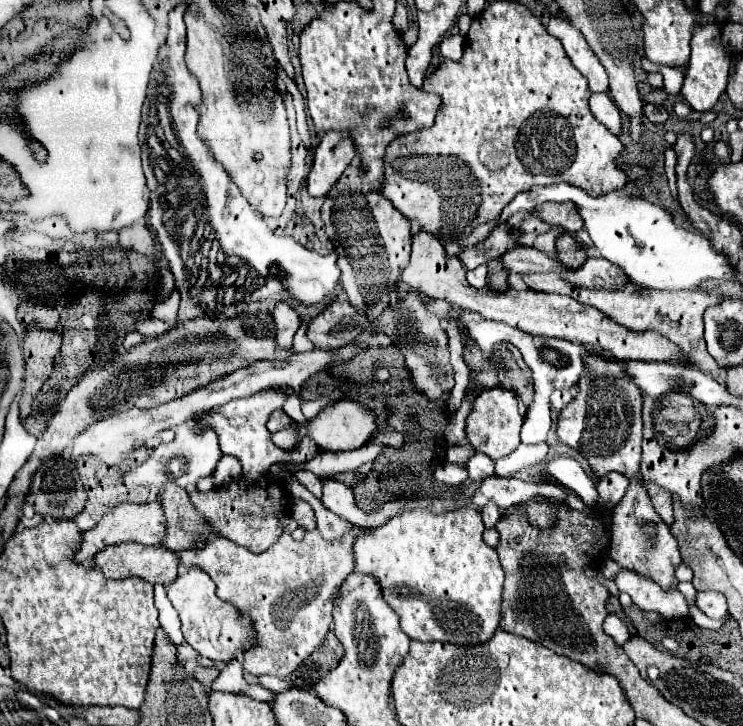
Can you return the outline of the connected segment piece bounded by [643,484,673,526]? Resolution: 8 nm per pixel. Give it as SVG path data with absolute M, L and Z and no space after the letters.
M643 484L647 488L647 494L651 496L651 504L653 508L659 512L659 516L663 518L663 522L667 526L673 524L673 508L671 508L671 494L663 492L663 488L659 488L657 484Z

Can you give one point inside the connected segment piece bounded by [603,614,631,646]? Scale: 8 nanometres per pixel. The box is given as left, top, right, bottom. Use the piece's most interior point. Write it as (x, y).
(613, 625)

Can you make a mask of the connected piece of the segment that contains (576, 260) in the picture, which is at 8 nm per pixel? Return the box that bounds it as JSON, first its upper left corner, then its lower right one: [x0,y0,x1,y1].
[557,234,587,270]

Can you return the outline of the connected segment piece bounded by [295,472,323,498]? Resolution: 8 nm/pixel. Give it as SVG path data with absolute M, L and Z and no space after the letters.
M296 472L295 478L313 494L313 496L317 496L317 498L321 498L321 488L323 488L323 482L313 474L313 472Z

